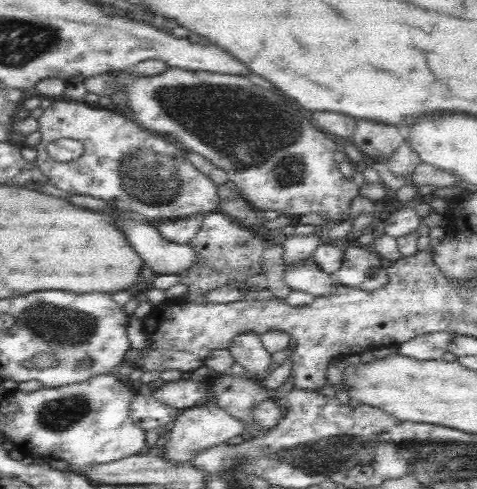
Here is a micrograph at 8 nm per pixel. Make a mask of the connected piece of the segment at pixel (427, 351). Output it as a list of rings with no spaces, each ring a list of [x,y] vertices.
[[[440,330],[431,332],[421,339],[408,341],[395,347],[395,352],[416,360],[440,360],[449,351],[449,344],[458,334]]]

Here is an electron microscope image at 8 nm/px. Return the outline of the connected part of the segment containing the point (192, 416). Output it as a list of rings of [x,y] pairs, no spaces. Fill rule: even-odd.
[[[206,399],[196,407],[184,409],[170,425],[168,433],[163,437],[167,459],[174,462],[186,461],[192,458],[198,450],[206,450],[216,444],[226,443],[230,438],[244,435],[247,424],[228,414],[227,410],[220,408],[213,400]]]

